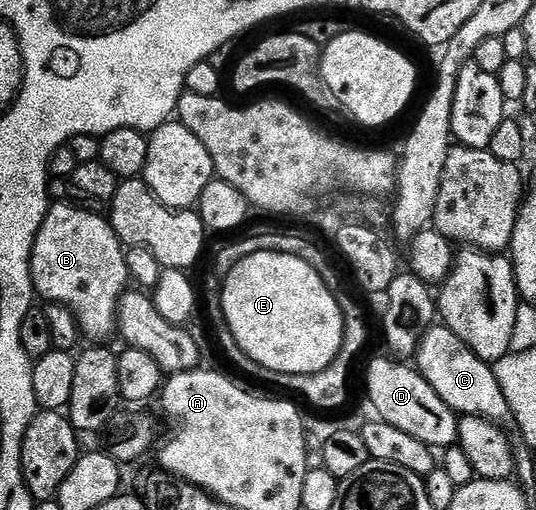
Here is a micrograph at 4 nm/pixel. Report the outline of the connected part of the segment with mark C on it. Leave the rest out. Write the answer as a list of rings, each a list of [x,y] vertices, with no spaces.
[[[439,323],[424,332],[419,340],[417,368],[429,387],[433,387],[433,391],[437,391],[437,395],[441,395],[443,402],[457,415],[483,417],[486,421],[496,423],[506,422],[510,418],[509,403],[505,403],[505,395],[497,383],[494,368],[481,360],[446,325]]]

